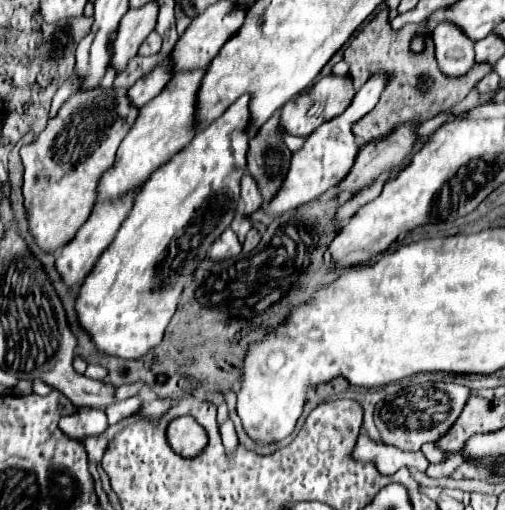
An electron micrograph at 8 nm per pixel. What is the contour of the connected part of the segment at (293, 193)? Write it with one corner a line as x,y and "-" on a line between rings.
388,71
374,73
364,83
364,87
354,95
354,101
350,103
346,113
340,113
338,117
334,117
334,121
328,121
326,125
320,125
312,135
306,137
304,147
292,155
290,171
288,171
288,177
284,179
284,183
282,183
282,189
278,191
278,195
270,203
264,205
264,209
268,213
280,215
280,213
292,211
298,205
308,203
308,201
316,199
318,195
322,195
324,191
328,191
330,187
338,185
350,173
350,169
356,161
356,155
360,151
360,147
356,143
356,137
352,133
352,125
374,109
374,105
378,103
378,97
382,95
382,89
386,87
388,77
390,77

